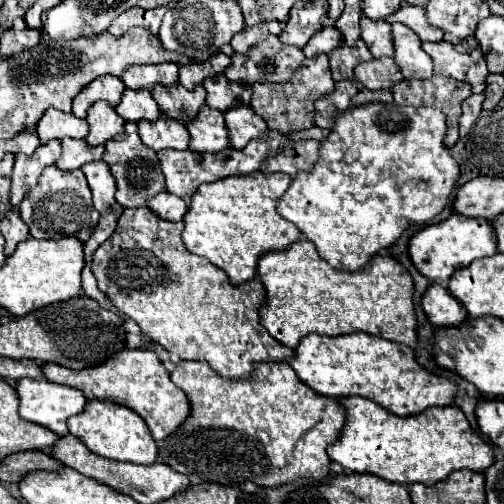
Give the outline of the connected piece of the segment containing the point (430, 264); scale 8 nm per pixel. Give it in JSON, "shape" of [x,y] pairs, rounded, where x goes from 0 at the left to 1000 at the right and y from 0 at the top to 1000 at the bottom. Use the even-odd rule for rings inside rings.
{"shape":[[[897,423],[897,431],[889,431],[885,438],[833,454],[813,474],[810,502],[817,510],[817,522],[841,550],[849,550],[853,558],[877,558],[877,554],[893,554],[905,534],[929,530],[944,514],[984,506],[988,494],[984,494],[984,470],[972,438]]]}

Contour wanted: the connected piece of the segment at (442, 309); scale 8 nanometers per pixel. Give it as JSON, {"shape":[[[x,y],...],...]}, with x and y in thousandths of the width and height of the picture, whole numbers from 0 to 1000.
{"shape":[[[857,562],[837,589],[837,613],[857,645],[913,645],[913,637],[929,633],[921,609],[869,562]]]}

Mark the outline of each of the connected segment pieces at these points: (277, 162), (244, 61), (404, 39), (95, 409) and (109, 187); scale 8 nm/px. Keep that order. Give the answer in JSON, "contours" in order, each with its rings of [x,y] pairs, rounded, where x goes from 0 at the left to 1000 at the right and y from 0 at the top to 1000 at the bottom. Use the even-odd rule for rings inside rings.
{"contours":[[[[607,280],[607,284],[583,284],[579,292],[560,296],[548,312],[528,319],[520,327],[520,343],[536,347],[548,339],[563,339],[571,347],[591,347],[595,339],[619,339],[619,331],[631,319],[631,280]]],[[[536,69],[528,81],[508,85],[488,109],[464,105],[460,129],[444,141],[452,161],[500,165],[563,165],[603,121],[603,105],[579,89],[563,89],[552,73]]],[[[782,46],[778,50],[782,97],[786,97],[786,129],[802,157],[849,157],[861,149],[857,117],[837,97],[837,81],[825,73],[817,58],[806,50]]],[[[175,796],[167,819],[135,831],[135,851],[179,895],[187,895],[202,907],[214,907],[214,911],[254,915],[254,919],[306,919],[313,907],[313,887],[310,887],[302,863],[294,859],[286,831],[278,831],[254,808],[242,808],[242,804],[230,804],[218,796]]],[[[183,319],[183,323],[167,327],[163,339],[183,375],[183,399],[187,399],[190,419],[198,427],[214,423],[214,415],[222,415],[222,407],[230,403],[230,395],[226,395],[230,359],[226,359],[214,327],[206,319]]]]}

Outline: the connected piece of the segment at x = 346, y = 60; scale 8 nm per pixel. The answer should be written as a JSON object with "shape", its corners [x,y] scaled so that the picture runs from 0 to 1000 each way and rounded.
{"shape":[[[710,81],[706,93],[679,89],[663,105],[655,105],[655,137],[659,137],[663,161],[667,165],[683,161],[683,157],[706,161],[702,157],[702,133],[710,125],[722,125],[734,117],[738,117],[738,105],[730,105],[730,93],[722,89],[722,81]]]}

